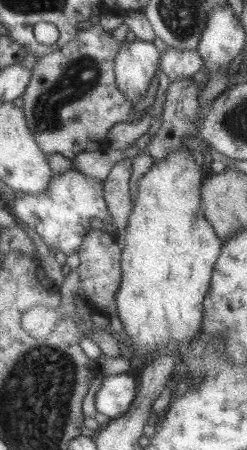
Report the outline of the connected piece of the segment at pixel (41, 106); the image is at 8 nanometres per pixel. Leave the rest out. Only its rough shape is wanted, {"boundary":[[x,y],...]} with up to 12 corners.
{"boundary":[[96,22],[37,58],[21,93],[42,153],[109,148],[132,108]]}

